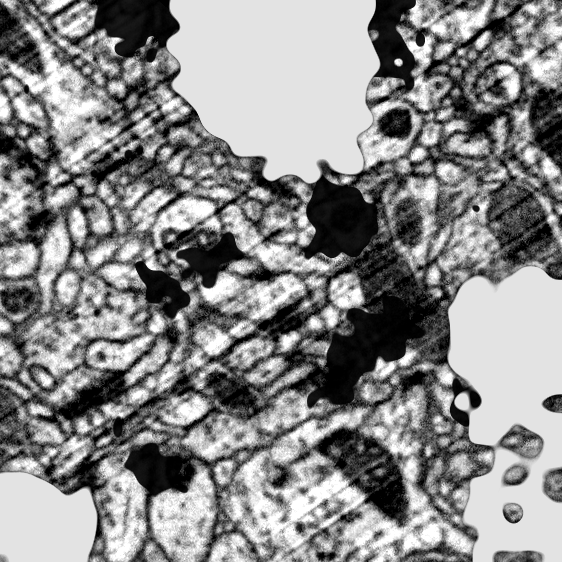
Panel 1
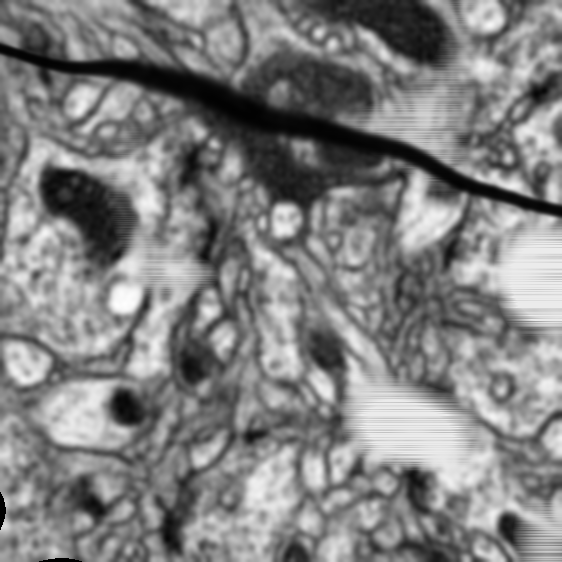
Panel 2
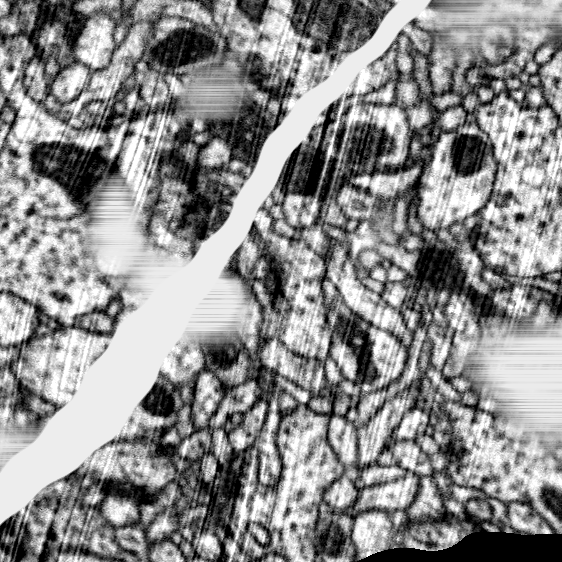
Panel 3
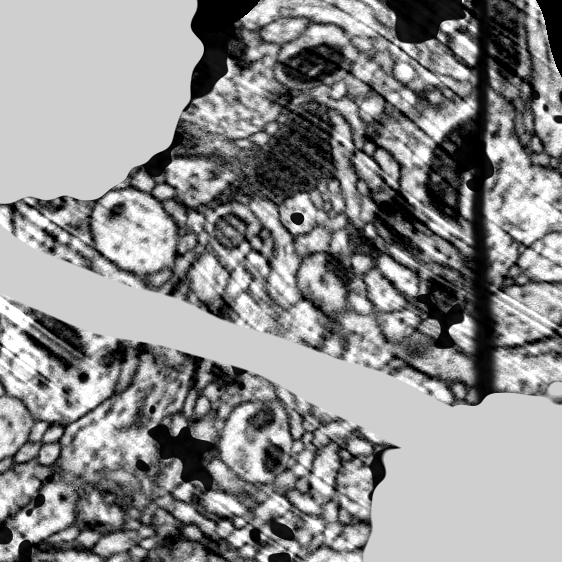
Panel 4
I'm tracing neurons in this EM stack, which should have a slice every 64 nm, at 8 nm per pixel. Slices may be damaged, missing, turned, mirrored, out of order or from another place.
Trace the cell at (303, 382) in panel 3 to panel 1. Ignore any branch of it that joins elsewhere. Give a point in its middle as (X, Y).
(215, 340)

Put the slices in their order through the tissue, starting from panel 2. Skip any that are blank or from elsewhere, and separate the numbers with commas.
2, 3, 1, 4

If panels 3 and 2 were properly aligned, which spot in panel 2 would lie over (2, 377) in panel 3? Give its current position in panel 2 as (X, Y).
(10, 418)

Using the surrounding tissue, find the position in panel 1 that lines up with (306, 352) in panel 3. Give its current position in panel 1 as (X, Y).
(203, 299)

